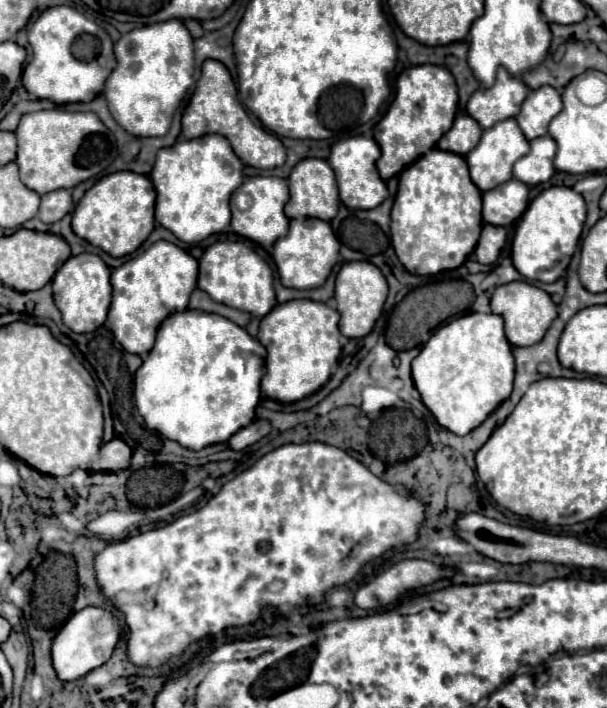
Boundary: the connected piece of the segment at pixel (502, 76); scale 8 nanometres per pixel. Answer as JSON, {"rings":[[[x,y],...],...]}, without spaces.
{"rings":[[[500,68],[492,88],[480,88],[470,96],[466,112],[482,128],[490,128],[500,120],[514,118],[526,94],[528,94],[526,84],[520,78],[510,76],[504,68]]]}

